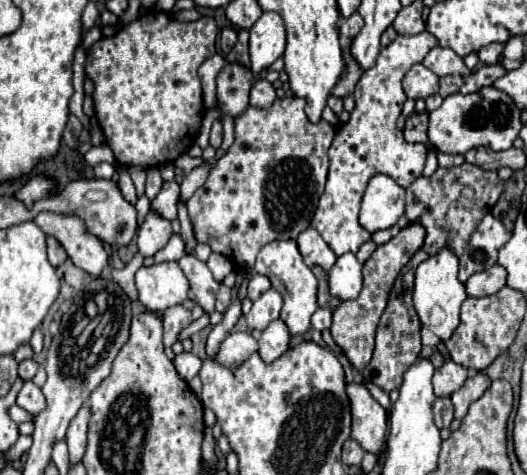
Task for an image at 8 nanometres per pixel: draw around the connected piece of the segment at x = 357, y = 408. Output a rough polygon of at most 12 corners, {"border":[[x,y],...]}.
{"border":[[347,382],[361,448],[385,446],[387,410],[363,384]]}

